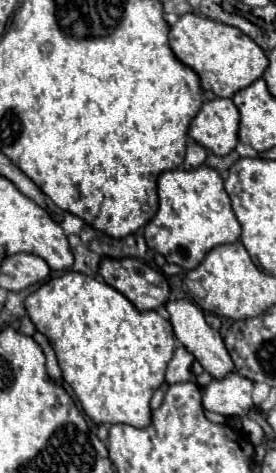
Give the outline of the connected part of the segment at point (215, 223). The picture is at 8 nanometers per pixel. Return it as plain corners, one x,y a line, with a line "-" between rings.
209,166
195,170
169,170
157,180
159,188
159,212
145,226
147,246
165,256
167,262
193,270
201,264
207,252
219,244
237,242
241,236
241,224
235,218
229,196
223,188
223,178

